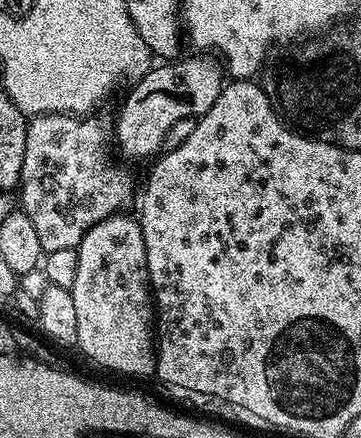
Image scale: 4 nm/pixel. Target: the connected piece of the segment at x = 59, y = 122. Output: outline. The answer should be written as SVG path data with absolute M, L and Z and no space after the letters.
M38 115L28 119L26 133L26 153L22 162L20 183L18 186L19 206L30 217L34 229L38 233L38 241L42 241L45 253L54 249L79 248L82 237L94 225L111 215L123 212L124 207L133 199L138 191L138 183L123 167L123 162L115 163L108 152L110 147L110 127L100 117L81 117L78 115Z

